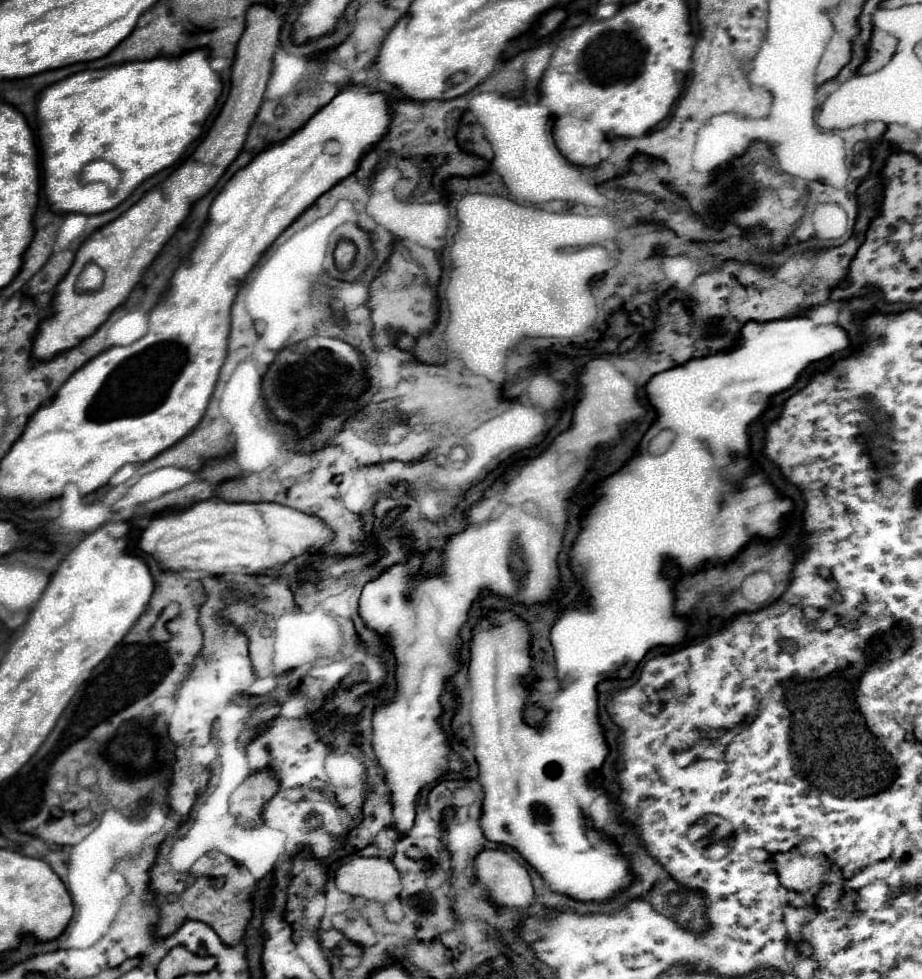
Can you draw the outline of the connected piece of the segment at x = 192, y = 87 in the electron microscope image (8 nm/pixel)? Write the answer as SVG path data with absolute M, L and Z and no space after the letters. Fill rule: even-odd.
M195 48L181 56L155 56L151 60L133 60L99 70L77 72L49 88L37 102L37 120L45 150L45 194L55 212L101 214L119 206L145 178L173 166L187 146L203 132L205 120L217 106L223 92L221 74L211 68L211 50ZM93 160L107 160L121 170L119 190L111 192L107 184L83 184L79 170Z

